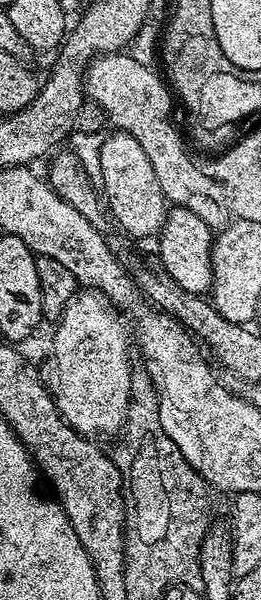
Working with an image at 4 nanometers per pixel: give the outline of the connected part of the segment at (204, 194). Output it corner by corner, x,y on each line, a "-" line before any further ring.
123,51
109,52
107,56
98,56
95,60
91,61
86,68
86,96
89,101
97,103
98,106
105,111
107,116
107,123
111,125
113,129
125,132
126,134
134,134
134,139
138,141
138,146
142,146
142,151
145,152
146,158
150,158
150,166
154,166
154,175
158,178
158,186
162,186
162,194
164,195
165,201
169,205
177,206
190,210
193,214
198,214
198,218
202,218
202,222
206,222
206,226
213,230
219,230
224,227
225,224
229,223
230,220
230,209
228,206
227,195
224,192
224,188
219,184
211,174
207,171
204,172
195,164
194,161
188,157
188,152
184,149
184,144
180,141
180,132
172,125
172,100
174,104
174,96
170,91
169,85
162,79
161,73
154,72
151,67
136,62
130,54
125,54

